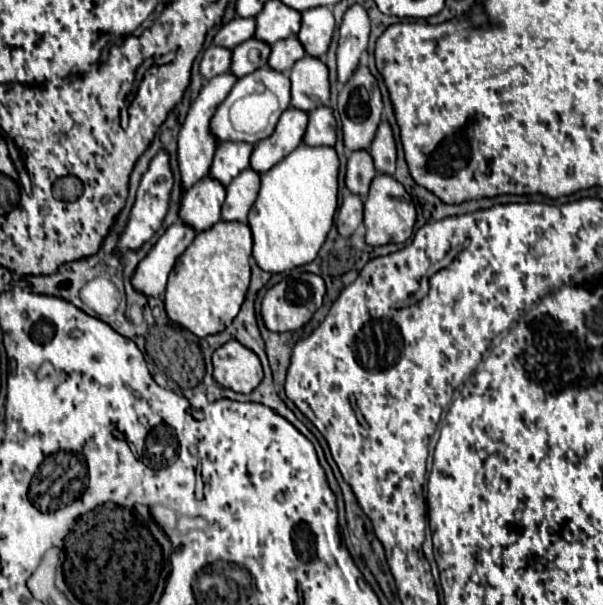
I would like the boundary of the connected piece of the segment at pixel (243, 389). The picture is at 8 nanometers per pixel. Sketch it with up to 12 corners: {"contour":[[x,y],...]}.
{"contour":[[227,342],[213,352],[213,378],[249,394],[263,378],[253,350]]}

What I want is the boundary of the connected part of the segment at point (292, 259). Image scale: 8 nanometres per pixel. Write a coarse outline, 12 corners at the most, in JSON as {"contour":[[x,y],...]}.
{"contour":[[299,144],[249,212],[267,272],[315,260],[337,210],[339,156]]}

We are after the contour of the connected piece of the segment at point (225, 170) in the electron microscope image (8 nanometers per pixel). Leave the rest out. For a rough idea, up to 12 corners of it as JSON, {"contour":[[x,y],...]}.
{"contour":[[221,142],[209,176],[227,186],[249,168],[249,142]]}

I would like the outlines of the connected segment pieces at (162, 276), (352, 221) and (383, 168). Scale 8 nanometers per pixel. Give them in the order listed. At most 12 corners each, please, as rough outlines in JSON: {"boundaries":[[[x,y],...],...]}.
{"boundaries":[[[195,228],[165,230],[133,274],[135,290],[163,296]],[[359,194],[343,198],[337,230],[351,236],[363,222],[363,200]],[[387,120],[377,128],[369,154],[375,168],[395,174],[395,138]]]}

